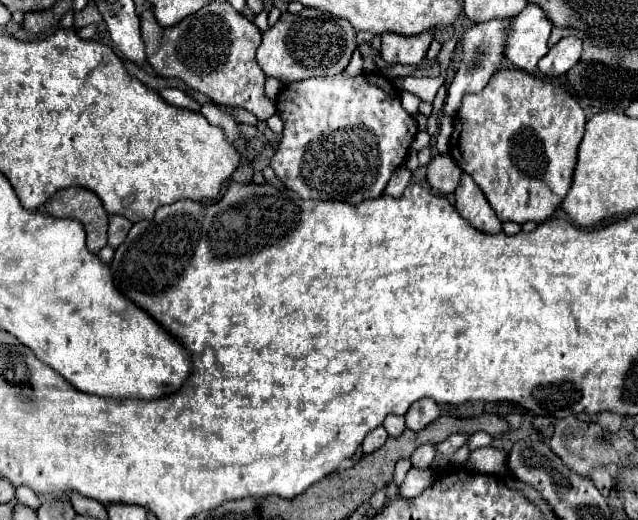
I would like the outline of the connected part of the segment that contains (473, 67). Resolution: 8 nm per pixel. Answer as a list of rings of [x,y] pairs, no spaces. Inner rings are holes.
[[[486,21],[486,23],[480,23],[480,25],[474,25],[472,29],[468,29],[464,35],[462,35],[462,45],[464,45],[464,65],[458,67],[456,71],[456,77],[452,81],[452,85],[448,87],[448,97],[446,97],[446,103],[444,103],[444,109],[442,109],[442,115],[448,115],[454,119],[456,115],[456,109],[460,109],[460,101],[464,95],[468,93],[480,93],[490,77],[496,73],[500,61],[502,61],[502,55],[504,55],[504,33],[506,29],[510,27],[510,21]]]

